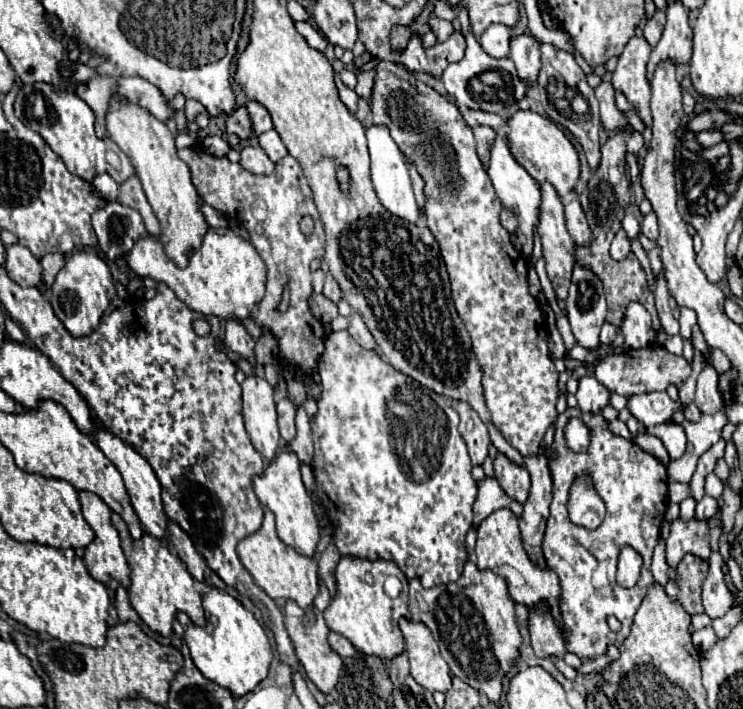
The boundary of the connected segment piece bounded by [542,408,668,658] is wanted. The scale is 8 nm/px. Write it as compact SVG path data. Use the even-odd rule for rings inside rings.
M566 408L558 420L556 420L556 436L554 436L554 444L550 448L550 474L552 474L552 504L550 504L550 518L548 518L548 526L546 526L546 534L544 534L544 542L542 542L542 550L544 550L544 558L548 562L548 566L558 574L560 578L560 618L562 618L562 634L566 638L566 648L568 652L578 654L580 658L598 658L602 654L606 654L608 646L620 646L624 642L624 638L630 634L630 626L632 626L632 618L634 612L638 610L638 604L644 600L648 586L654 582L652 580L652 572L650 572L650 562L652 562L652 552L654 546L658 544L660 538L660 524L664 520L666 514L666 504L668 504L668 474L666 474L666 466L654 458L652 454L644 452L638 444L632 444L626 438L620 438L616 434L610 432L608 422L602 417L602 414L592 414L592 412L582 412L580 408ZM570 416L582 416L584 423L592 430L590 440L590 448L586 454L574 454L570 452L570 448L566 448L566 442L562 440L562 428L566 426L566 420ZM580 474L590 474L590 478L594 480L594 490L598 492L598 496L604 500L606 504L606 516L604 522L596 528L596 530L584 530L582 526L576 526L570 522L568 518L567 501L569 498L570 486L574 484L574 478ZM624 546L632 546L636 552L640 552L644 566L642 566L642 576L638 580L638 584L634 588L622 588L620 584L616 584L616 562L618 562L618 552ZM598 564L606 564L606 578L608 584L606 586L594 586L592 576L594 570L598 568ZM614 614L620 622L622 628L620 632L612 632L606 624L606 618Z

